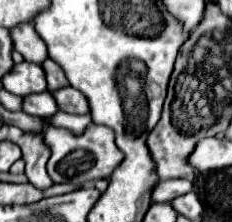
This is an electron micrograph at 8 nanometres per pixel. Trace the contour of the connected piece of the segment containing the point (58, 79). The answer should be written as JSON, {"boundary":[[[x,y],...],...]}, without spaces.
{"boundary":[[[45,60],[43,62],[43,70],[47,74],[47,82],[49,82],[49,92],[55,92],[55,88],[65,88],[69,86],[69,80],[65,78],[65,72],[53,62],[53,60]]]}

